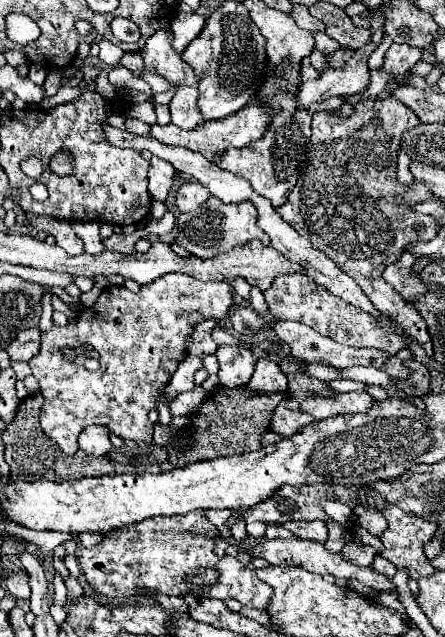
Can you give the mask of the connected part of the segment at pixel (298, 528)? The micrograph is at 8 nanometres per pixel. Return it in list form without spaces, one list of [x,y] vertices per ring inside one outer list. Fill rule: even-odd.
[[[322,520],[310,521],[288,521],[284,524],[286,530],[290,530],[298,538],[308,538],[308,540],[318,540],[326,542],[326,524]]]

